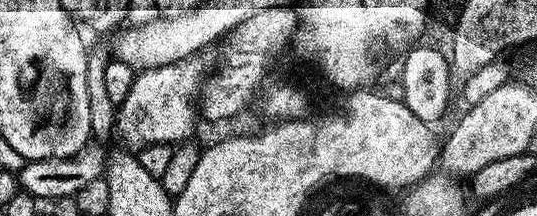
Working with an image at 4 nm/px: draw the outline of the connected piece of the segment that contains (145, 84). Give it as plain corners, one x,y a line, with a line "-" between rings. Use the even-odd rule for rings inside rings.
193,56
172,64
151,70
139,70
135,73
134,83
128,96
116,110
116,134
122,137
121,145
137,152
144,146
152,144
182,144
194,130
194,114
196,118
196,95
200,90
202,74
201,57

